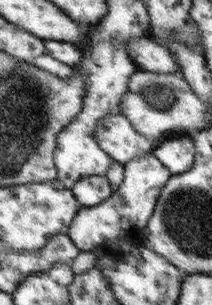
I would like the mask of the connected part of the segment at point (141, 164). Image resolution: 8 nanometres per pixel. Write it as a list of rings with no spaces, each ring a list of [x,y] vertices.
[[[153,153],[135,158],[121,169],[125,176],[119,190],[114,191],[111,198],[97,206],[81,208],[71,227],[66,231],[82,251],[97,250],[100,245],[109,244],[118,239],[138,237],[149,225],[163,189],[173,177],[171,170],[167,169],[167,166],[164,166]]]

